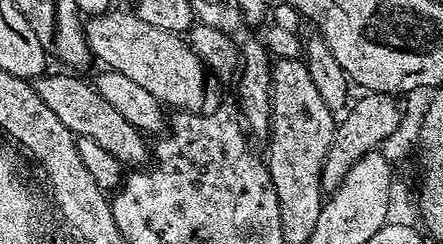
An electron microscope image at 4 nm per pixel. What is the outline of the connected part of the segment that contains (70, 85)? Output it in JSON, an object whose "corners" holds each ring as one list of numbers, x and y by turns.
{"corners":[[70,71,61,72,51,72,33,82,40,99,44,99,46,106,59,117,60,123,64,123,64,127,68,127,68,131,72,131,76,138,92,139,98,146,104,147,104,151,108,151,108,155,115,157,123,167,145,166,148,161,148,141,144,134,119,115,89,80,81,81,78,78,81,76]]}

